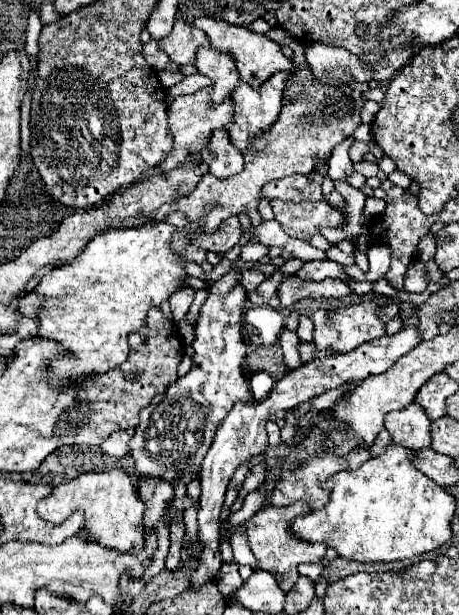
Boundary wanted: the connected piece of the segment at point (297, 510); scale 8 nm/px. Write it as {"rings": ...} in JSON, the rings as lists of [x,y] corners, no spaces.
{"rings":[[[296,501],[289,507],[283,507],[283,509],[267,505],[265,509],[257,511],[251,519],[247,519],[247,523],[243,523],[249,547],[251,547],[253,555],[255,555],[255,559],[257,559],[257,567],[263,569],[263,571],[269,571],[277,579],[277,585],[285,593],[289,593],[297,583],[297,577],[299,577],[297,567],[301,563],[317,563],[317,561],[321,561],[325,551],[327,551],[327,545],[319,545],[319,543],[307,545],[305,541],[299,541],[297,537],[291,537],[291,531],[289,531],[291,522],[296,517],[304,516],[310,511],[305,501]]]}

